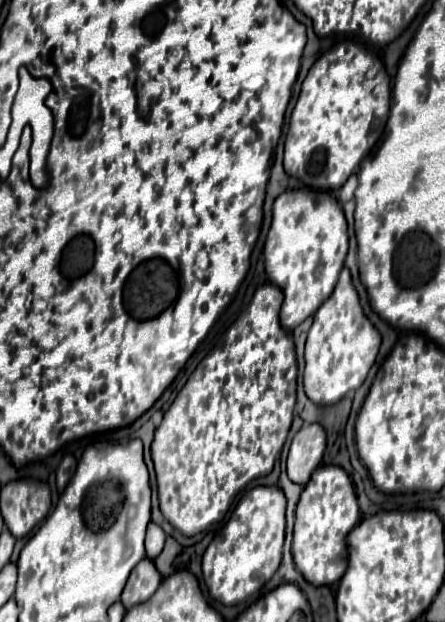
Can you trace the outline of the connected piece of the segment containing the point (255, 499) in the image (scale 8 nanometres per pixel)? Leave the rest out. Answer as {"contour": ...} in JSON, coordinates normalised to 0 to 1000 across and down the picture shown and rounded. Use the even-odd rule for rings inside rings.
{"contour":[[[569,783],[533,809],[519,838],[479,863],[456,892],[456,931],[470,957],[501,973],[533,973],[582,950],[631,905],[645,805],[627,783]]]}

